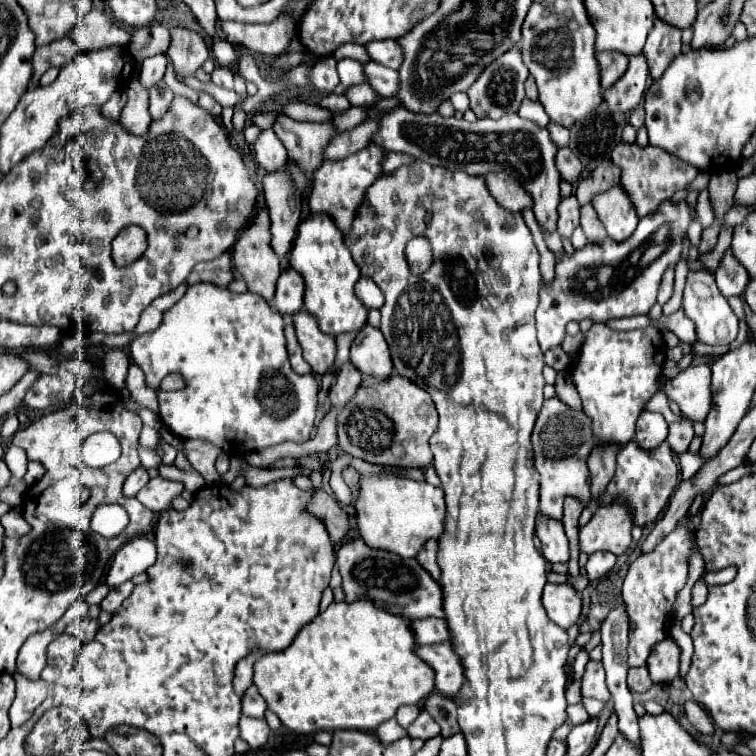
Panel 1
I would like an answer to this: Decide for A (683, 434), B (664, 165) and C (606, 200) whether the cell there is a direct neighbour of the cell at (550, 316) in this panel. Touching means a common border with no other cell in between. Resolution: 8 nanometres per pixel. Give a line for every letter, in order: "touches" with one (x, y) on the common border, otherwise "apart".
A: apart
B: touches (655, 210)
C: touches (624, 239)

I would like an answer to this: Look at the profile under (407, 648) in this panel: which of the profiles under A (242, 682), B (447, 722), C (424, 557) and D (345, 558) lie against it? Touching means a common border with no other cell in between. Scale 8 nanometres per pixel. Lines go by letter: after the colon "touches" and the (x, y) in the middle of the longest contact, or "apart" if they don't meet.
A: touches (253, 666)
B: touches (427, 696)
C: apart
D: touches (377, 606)

